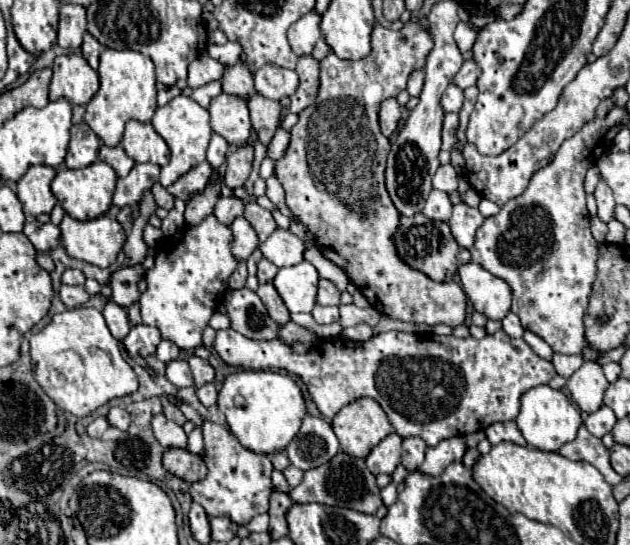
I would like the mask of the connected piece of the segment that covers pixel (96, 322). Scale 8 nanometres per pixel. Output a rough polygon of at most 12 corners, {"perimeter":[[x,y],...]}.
{"perimeter":[[95,308],[29,338],[37,384],[89,416],[137,390]]}

